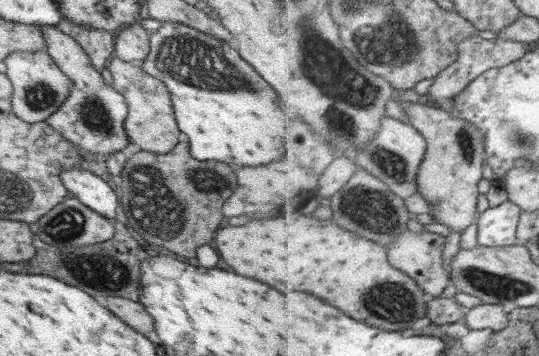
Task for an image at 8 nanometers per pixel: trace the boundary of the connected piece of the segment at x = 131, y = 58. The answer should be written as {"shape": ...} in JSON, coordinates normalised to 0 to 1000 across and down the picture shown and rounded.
{"shape":[[[263,67],[228,76],[213,98],[212,154],[234,174],[263,174],[276,146],[276,96]]]}

